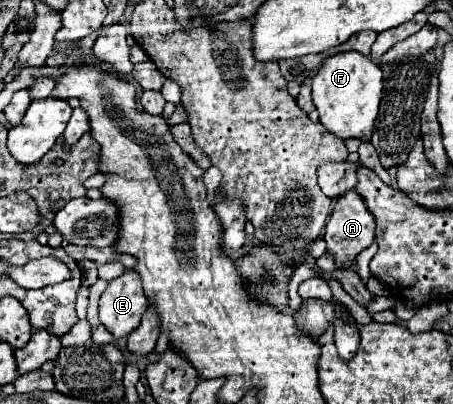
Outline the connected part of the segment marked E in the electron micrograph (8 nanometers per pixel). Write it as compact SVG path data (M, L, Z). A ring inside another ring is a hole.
M127 269L123 275L109 281L105 293L99 299L99 319L113 333L113 337L125 337L139 325L149 301L145 297L141 277Z

